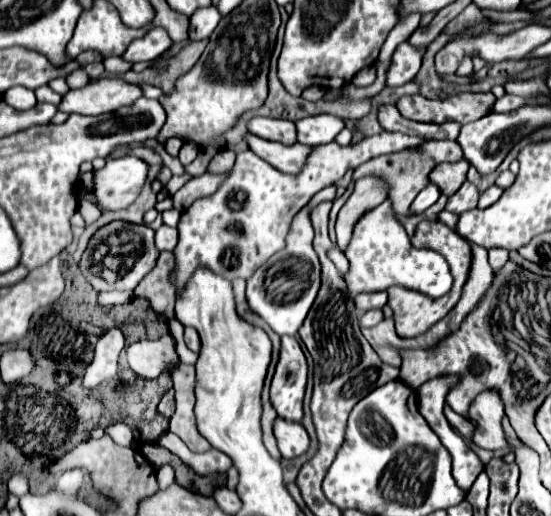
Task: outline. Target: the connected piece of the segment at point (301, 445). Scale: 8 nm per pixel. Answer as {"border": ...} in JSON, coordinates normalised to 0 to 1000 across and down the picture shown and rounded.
{"border":[[[505,808],[497,820],[497,843],[505,851],[505,866],[515,890],[544,886],[563,866],[563,847],[548,820],[530,820]]]}

